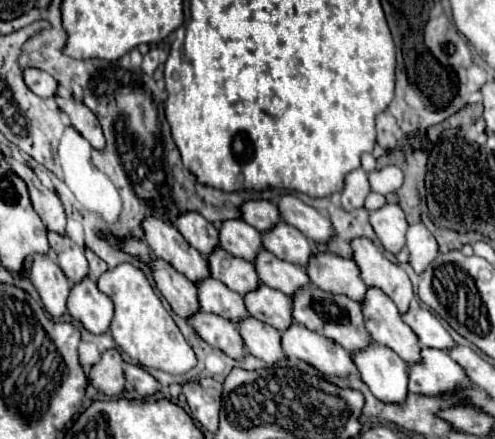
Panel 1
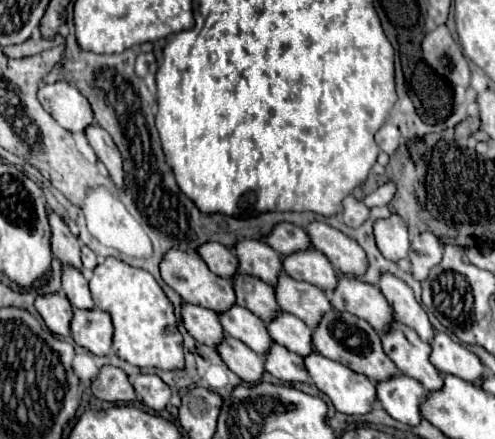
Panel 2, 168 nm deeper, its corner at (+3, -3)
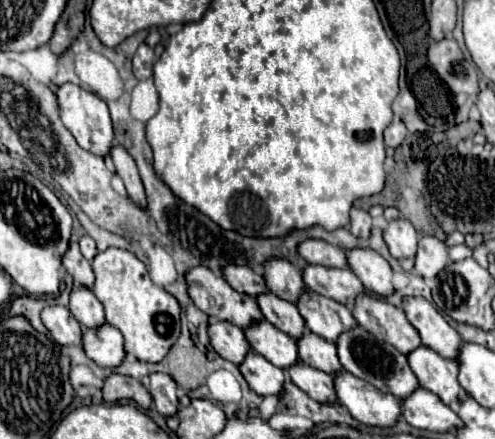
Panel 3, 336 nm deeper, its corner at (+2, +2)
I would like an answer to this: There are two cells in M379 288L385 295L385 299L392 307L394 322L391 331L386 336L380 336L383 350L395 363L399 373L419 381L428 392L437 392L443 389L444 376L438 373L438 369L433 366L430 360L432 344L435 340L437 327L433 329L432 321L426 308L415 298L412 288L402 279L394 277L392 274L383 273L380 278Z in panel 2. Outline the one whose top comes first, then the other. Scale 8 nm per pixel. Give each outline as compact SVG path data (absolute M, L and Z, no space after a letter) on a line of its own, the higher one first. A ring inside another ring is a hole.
M383 273L378 287L392 307L394 321L413 329L425 344L432 346L438 329L433 329L433 325L429 323L432 317L415 298L412 288L402 279L389 273Z
M394 321L391 331L386 336L380 336L380 338L383 350L385 350L391 361L395 363L399 373L419 381L428 392L437 392L443 389L444 376L438 373L438 369L433 366L433 362L430 360L432 346L425 344L425 341L417 336L417 332L413 332L413 329L406 328L406 325Z

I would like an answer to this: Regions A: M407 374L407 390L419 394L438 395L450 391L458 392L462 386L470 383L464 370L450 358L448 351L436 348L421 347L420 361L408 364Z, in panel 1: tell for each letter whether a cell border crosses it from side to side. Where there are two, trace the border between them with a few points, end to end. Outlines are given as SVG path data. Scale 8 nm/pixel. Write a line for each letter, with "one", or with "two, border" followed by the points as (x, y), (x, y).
A: one

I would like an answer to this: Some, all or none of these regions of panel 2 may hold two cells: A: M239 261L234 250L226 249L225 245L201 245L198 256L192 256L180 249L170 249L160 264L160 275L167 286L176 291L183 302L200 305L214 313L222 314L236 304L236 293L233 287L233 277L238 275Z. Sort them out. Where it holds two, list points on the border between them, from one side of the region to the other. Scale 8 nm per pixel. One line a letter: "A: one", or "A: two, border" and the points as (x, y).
A: two, border (197, 256), (218, 276), (231, 280)

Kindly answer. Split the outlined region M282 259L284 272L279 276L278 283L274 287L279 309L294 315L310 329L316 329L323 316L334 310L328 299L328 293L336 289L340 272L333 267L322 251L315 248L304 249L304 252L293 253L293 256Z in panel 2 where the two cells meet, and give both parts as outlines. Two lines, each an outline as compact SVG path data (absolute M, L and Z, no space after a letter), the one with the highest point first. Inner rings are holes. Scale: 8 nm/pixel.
M315 248L304 249L304 252L293 253L293 256L282 257L284 273L296 281L305 281L332 293L340 277L328 257Z
M284 272L274 288L280 311L294 315L310 329L316 329L323 316L334 310L326 291L305 281L293 280Z

